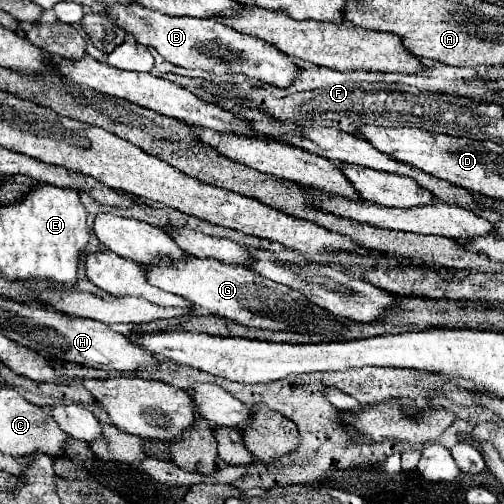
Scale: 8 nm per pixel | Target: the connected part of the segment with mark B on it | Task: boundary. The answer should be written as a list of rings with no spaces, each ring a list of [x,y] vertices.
[[[130,1],[128,5],[112,5],[106,9],[106,15],[126,33],[130,33],[140,45],[154,47],[168,63],[188,67],[188,69],[204,69],[208,73],[244,73],[250,79],[258,79],[264,83],[272,83],[276,87],[288,87],[296,77],[296,65],[288,55],[274,49],[274,45],[266,45],[250,35],[238,33],[236,29],[216,21],[214,17],[196,19],[196,17],[170,17],[156,9],[148,9]]]

